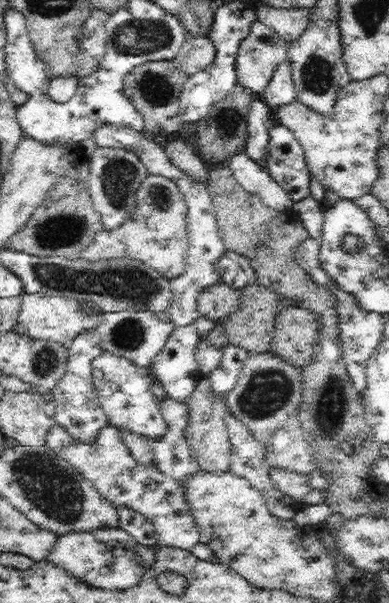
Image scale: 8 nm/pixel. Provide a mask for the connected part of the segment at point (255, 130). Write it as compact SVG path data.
M253 92L253 100L248 114L249 135L244 151L261 161L269 139L270 127L276 122L276 108L264 100L262 94Z

